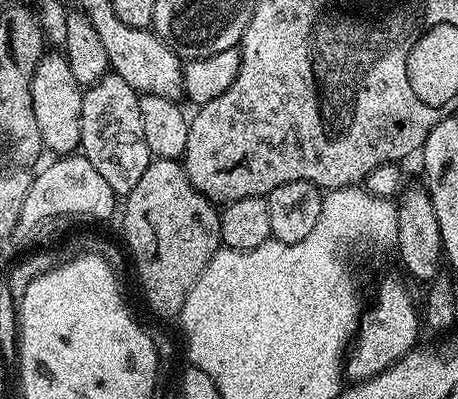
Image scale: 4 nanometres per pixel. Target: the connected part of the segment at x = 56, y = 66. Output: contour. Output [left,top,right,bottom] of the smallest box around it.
[32,50,84,154]

